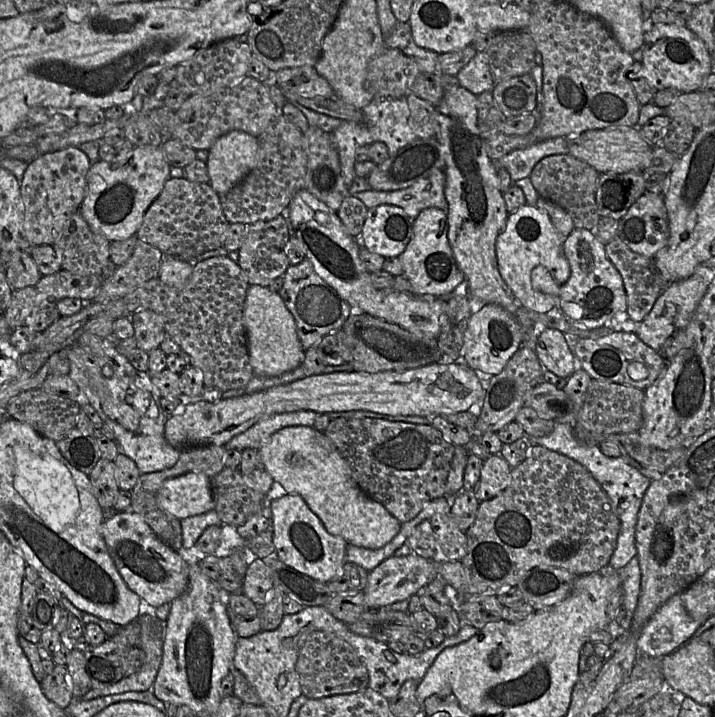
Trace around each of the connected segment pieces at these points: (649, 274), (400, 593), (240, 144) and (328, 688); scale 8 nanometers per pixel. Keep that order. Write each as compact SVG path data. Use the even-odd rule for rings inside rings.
M616 237L606 243L605 251L608 259L622 277L627 296L627 317L634 323L641 323L668 284L665 284L657 273L653 258L648 258L631 251L619 238Z
M411 553L407 556L391 556L381 562L368 574L368 581L364 592L368 609L378 609L390 606L394 602L409 599L416 595L420 588L437 577L432 559L426 559Z
M239 130L219 137L208 150L209 184L222 195L241 182L257 163L258 138Z
M313 631L300 649L296 662L302 694L308 699L348 694L364 690L369 685L368 670L358 652L334 633Z

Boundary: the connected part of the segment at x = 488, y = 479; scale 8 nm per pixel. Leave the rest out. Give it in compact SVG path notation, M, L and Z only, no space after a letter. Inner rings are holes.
M500 454L491 455L483 461L480 479L473 489L479 502L501 494L510 484L512 468Z

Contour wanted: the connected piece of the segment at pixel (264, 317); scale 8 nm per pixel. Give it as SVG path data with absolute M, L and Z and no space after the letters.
M249 285L243 308L243 322L254 375L279 376L303 363L305 352L297 335L294 318L279 293L272 292L268 287Z

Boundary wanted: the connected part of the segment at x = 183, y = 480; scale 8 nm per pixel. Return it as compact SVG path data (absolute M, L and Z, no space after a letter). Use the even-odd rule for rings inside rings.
M203 473L169 478L157 493L157 505L179 520L207 513L214 509L210 482Z

